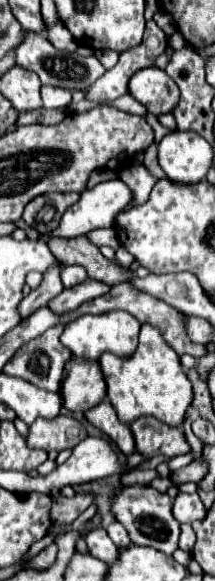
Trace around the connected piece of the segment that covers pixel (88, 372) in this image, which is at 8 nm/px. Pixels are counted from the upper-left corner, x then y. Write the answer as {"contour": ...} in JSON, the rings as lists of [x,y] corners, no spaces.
{"contour":[[[72,358],[66,364],[66,376],[62,382],[62,406],[70,412],[86,412],[98,406],[106,398],[106,382],[98,362],[86,362],[86,358]]]}

